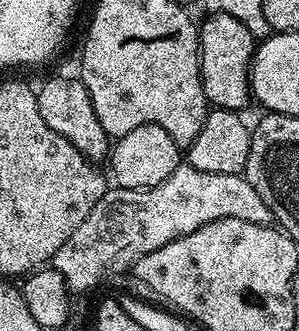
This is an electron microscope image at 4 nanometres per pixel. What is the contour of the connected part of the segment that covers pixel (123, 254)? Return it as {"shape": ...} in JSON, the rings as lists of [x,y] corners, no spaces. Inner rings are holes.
{"shape":[[[181,163],[157,187],[148,189],[121,189],[118,187],[108,188],[103,198],[85,215],[81,227],[57,247],[53,258],[53,267],[65,279],[68,290],[78,295],[86,291],[90,285],[98,283],[102,277],[115,277],[118,273],[130,270],[149,251],[157,251],[157,247],[165,247],[173,239],[181,235],[189,235],[189,231],[197,231],[197,227],[205,227],[205,223],[213,223],[217,219],[245,219],[245,223],[257,223],[258,225],[271,225],[273,218],[269,207],[253,191],[253,183],[247,181],[243,173],[233,175],[216,175],[214,171],[197,171],[197,167]]]}

